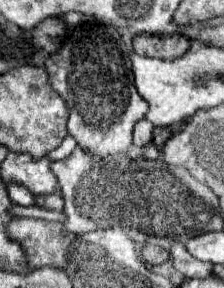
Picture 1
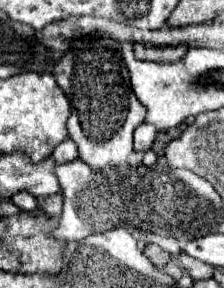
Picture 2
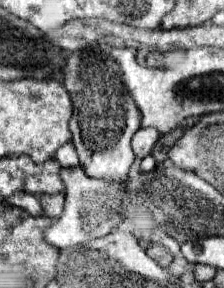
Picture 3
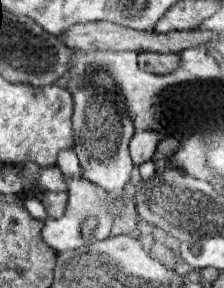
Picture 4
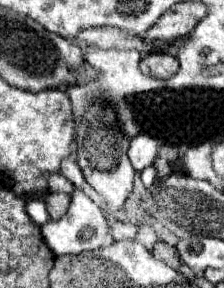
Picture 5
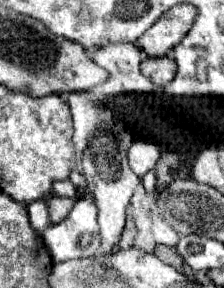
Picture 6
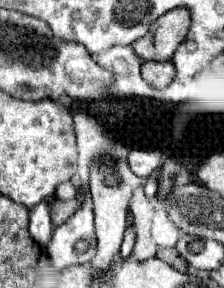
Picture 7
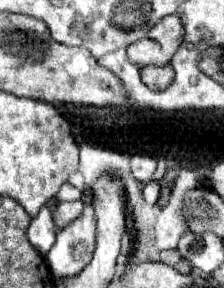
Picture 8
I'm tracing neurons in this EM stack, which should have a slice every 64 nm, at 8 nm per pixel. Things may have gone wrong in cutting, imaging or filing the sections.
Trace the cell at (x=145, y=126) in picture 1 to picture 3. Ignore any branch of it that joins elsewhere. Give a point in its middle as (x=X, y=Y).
(x=143, y=143)

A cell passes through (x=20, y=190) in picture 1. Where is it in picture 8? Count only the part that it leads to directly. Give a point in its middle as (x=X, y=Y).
(x=42, y=232)

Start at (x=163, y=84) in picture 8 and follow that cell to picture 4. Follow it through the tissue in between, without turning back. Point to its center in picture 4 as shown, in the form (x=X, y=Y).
(x=154, y=63)

